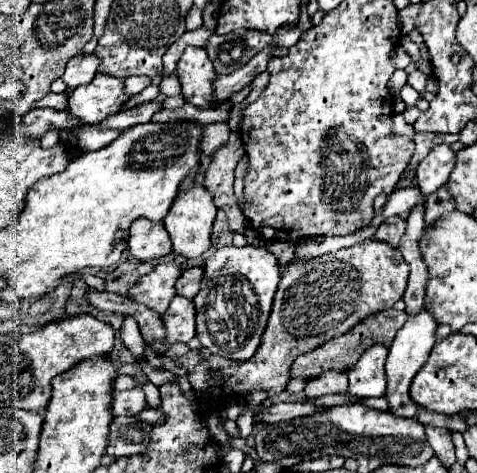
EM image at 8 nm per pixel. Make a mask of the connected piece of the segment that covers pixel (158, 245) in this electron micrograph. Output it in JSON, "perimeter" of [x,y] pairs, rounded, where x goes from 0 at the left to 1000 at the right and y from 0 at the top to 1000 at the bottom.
{"perimeter":[[[291,461],[275,474],[266,524],[287,550],[325,550],[358,537],[358,507],[338,469]]]}

